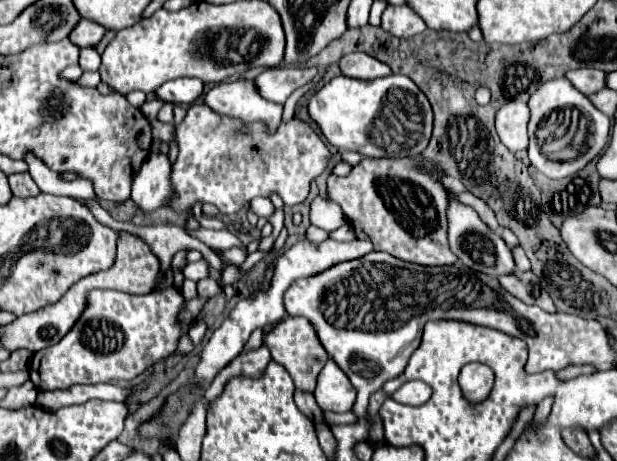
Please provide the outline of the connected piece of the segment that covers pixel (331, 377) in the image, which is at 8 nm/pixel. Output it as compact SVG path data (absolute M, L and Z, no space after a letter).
M327 360L325 368L317 378L315 400L321 410L329 412L349 412L355 402L355 388L333 360Z

